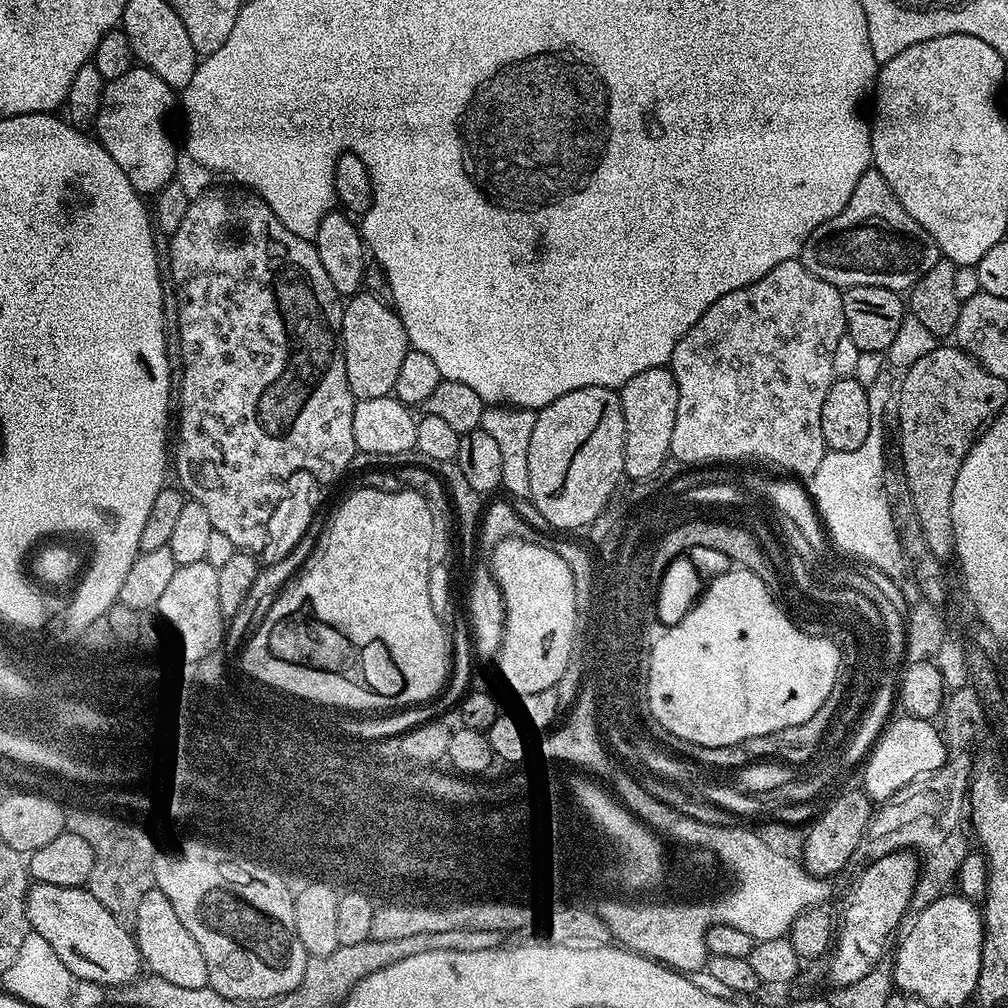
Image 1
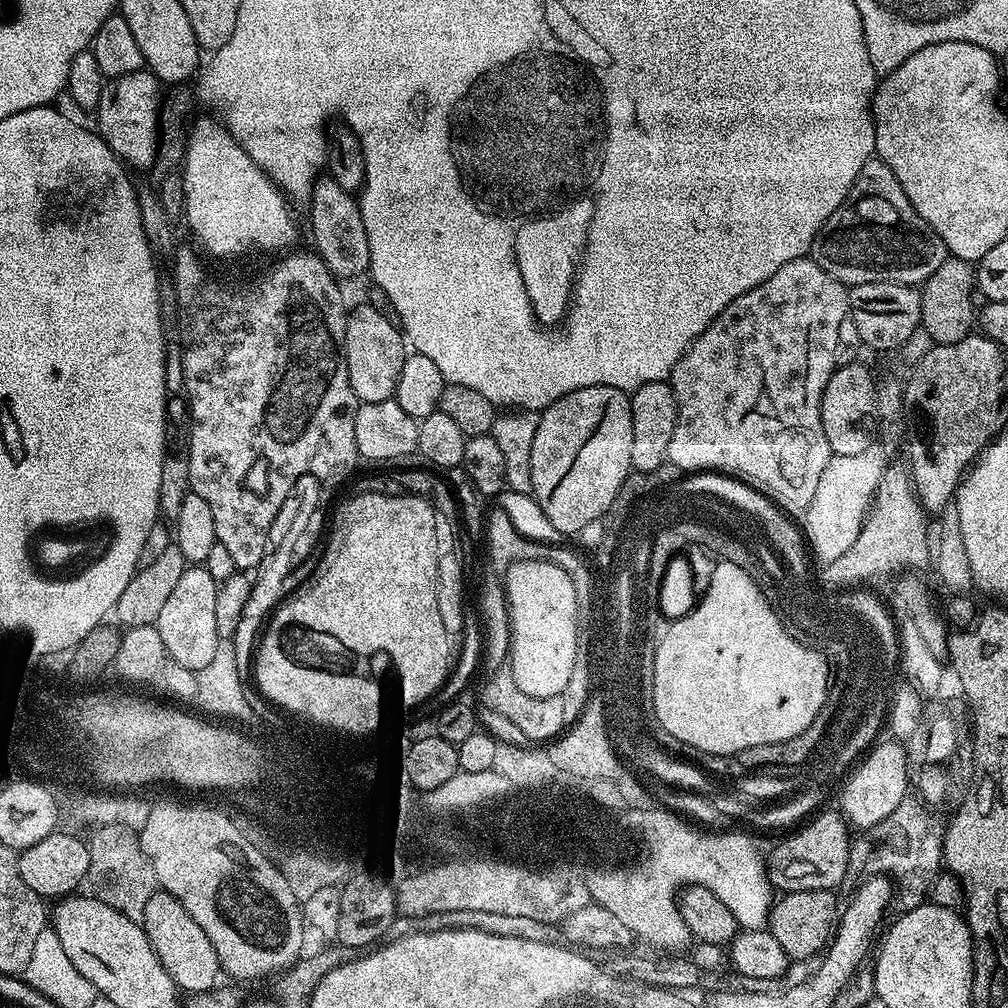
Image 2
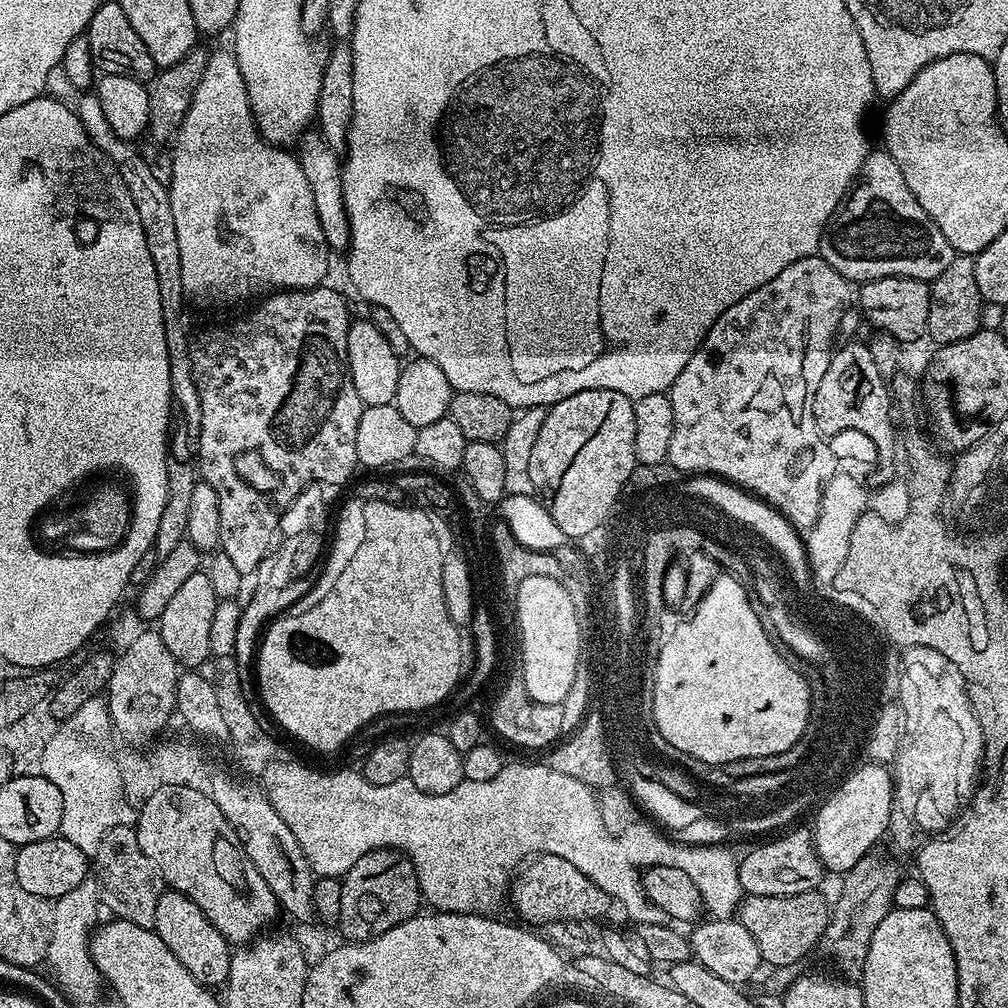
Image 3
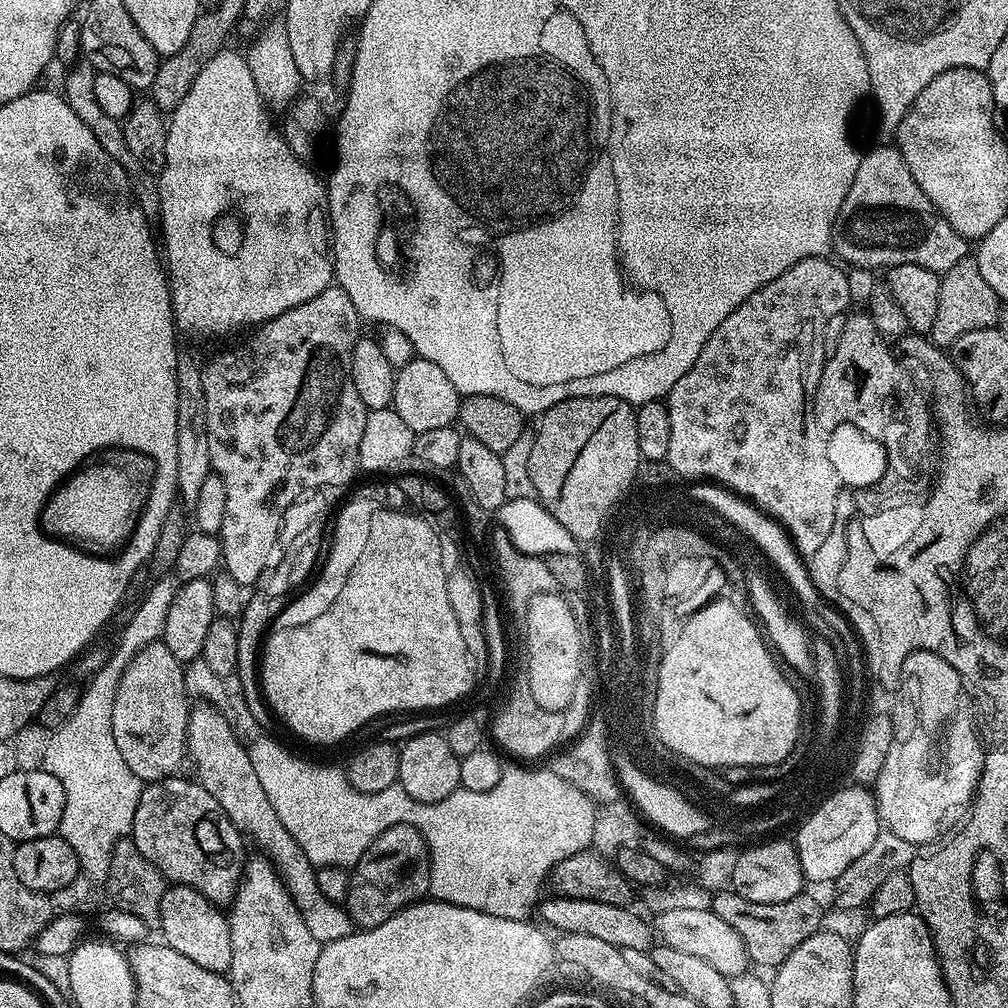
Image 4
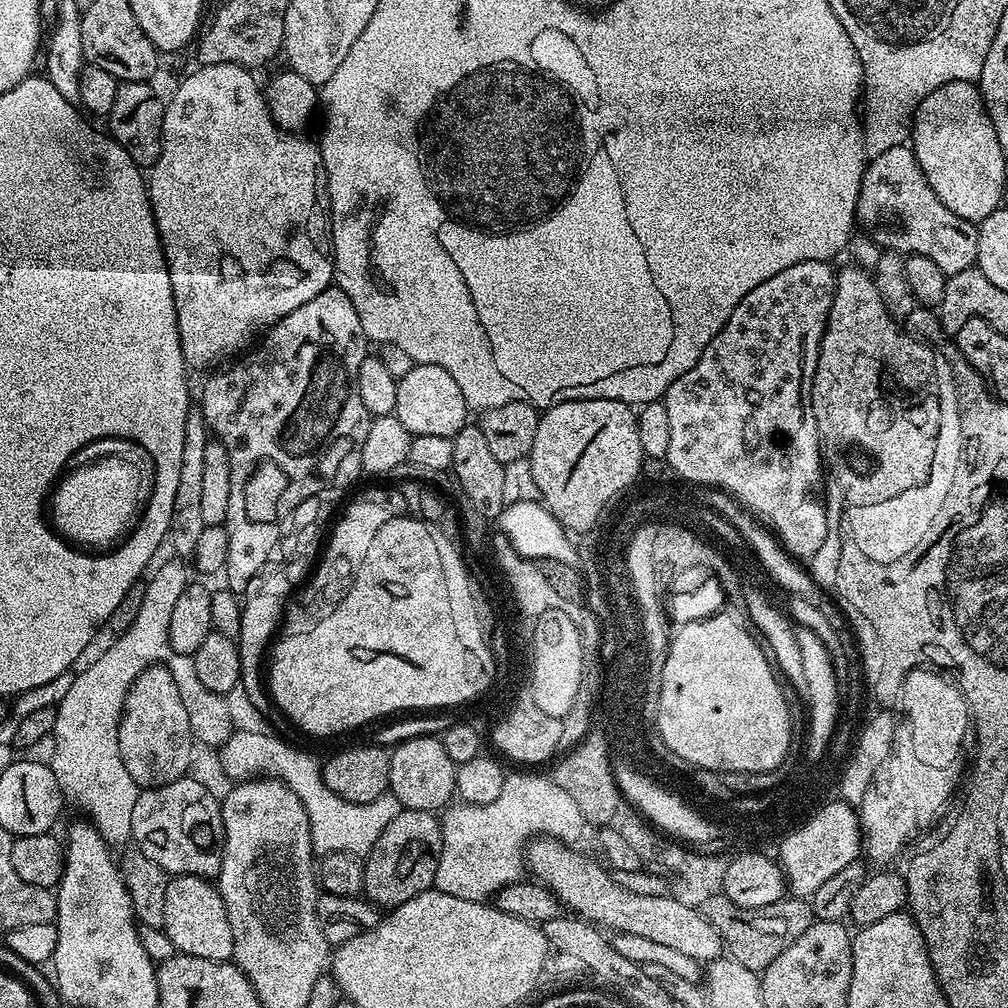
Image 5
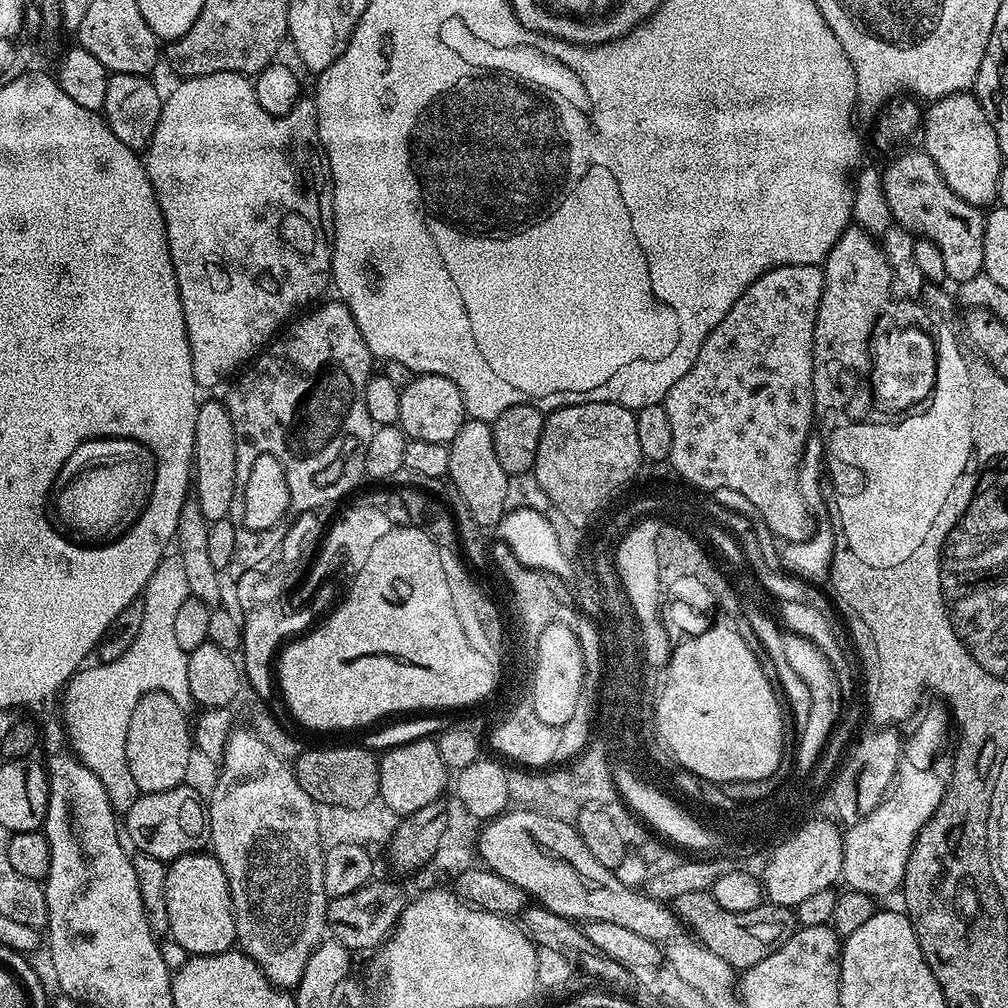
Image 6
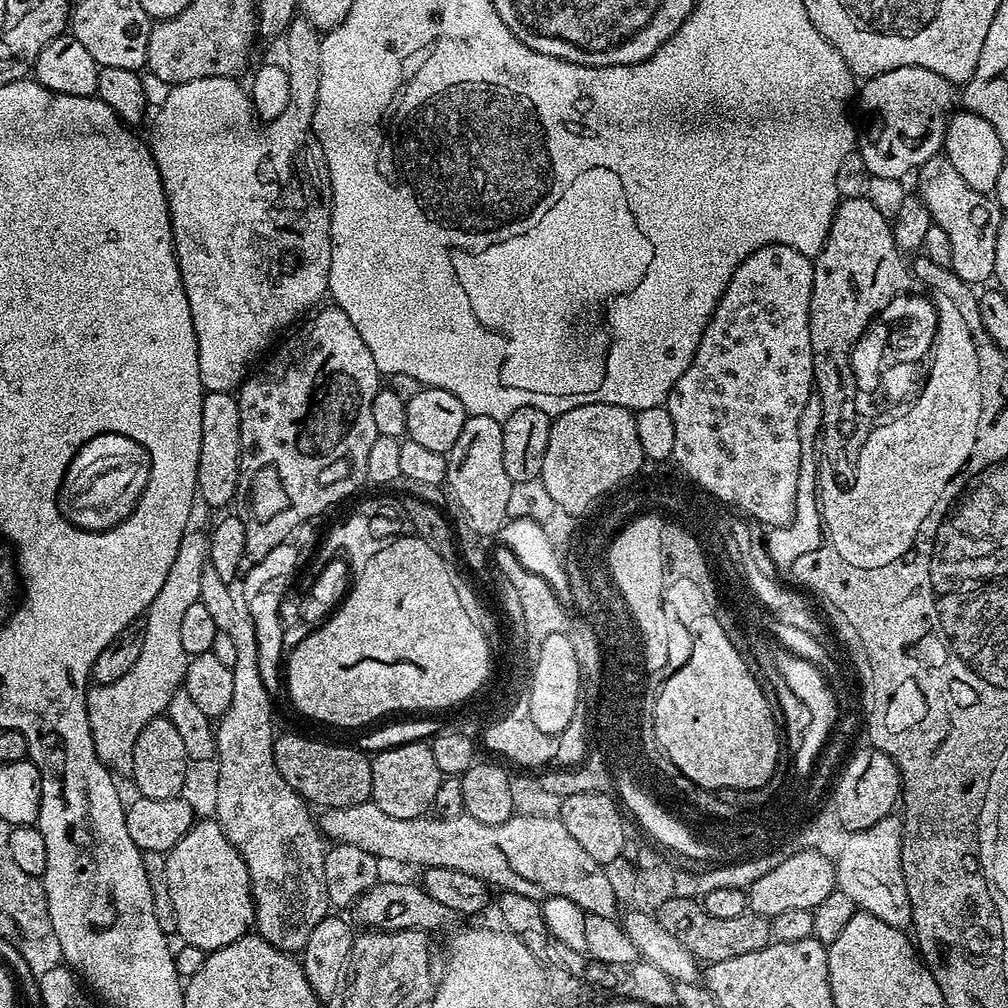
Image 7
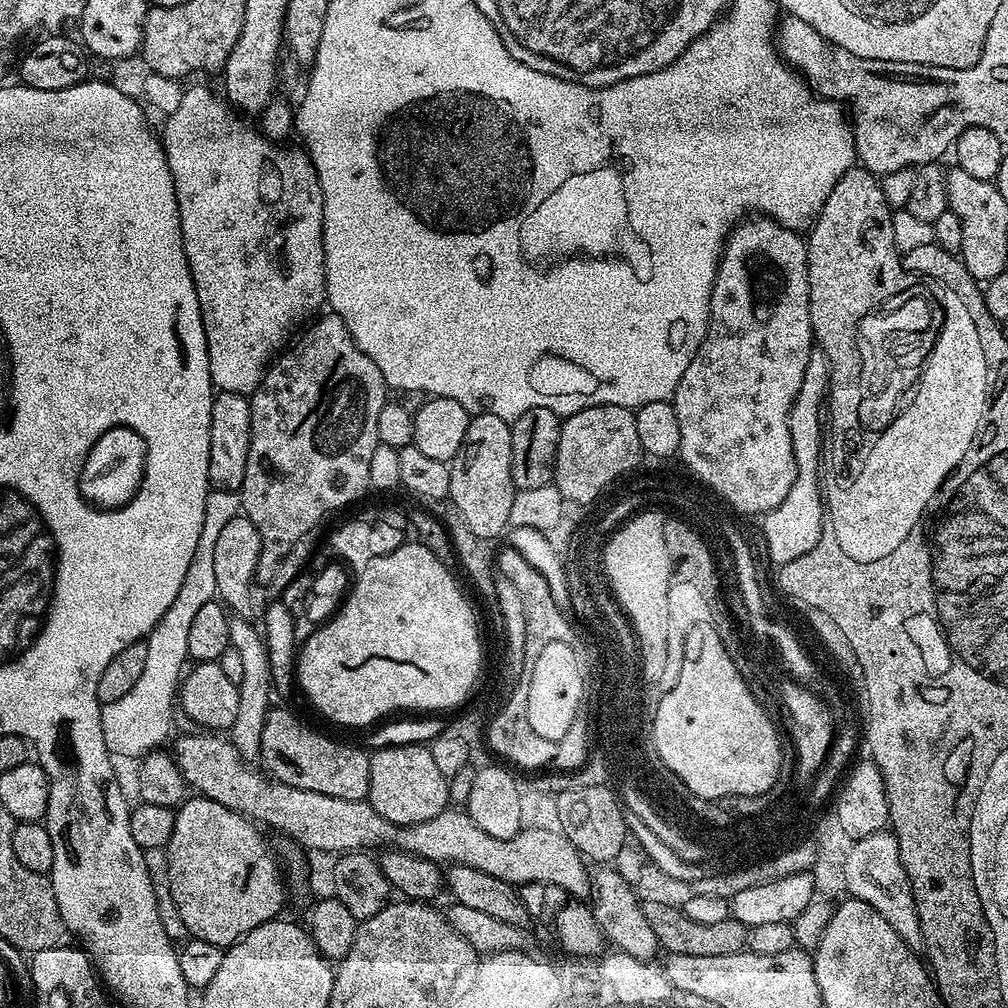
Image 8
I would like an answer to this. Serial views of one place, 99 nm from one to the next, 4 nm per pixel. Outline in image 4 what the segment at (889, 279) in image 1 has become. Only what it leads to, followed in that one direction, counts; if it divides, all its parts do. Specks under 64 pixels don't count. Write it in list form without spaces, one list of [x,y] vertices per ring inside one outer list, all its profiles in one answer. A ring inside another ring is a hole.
[[[895,146],[872,148],[861,155],[858,174],[854,174],[854,182],[840,207],[834,248],[840,251],[839,259],[845,265],[857,264],[860,268],[887,270],[899,264],[917,264],[941,274],[950,270],[950,266],[962,262],[962,258],[970,252],[969,241],[958,234],[958,230],[954,230],[954,226],[950,226],[950,222],[946,222],[944,215],[933,206],[930,198],[926,198],[922,186],[914,182],[914,174],[910,174],[906,158],[902,158],[899,148]]]

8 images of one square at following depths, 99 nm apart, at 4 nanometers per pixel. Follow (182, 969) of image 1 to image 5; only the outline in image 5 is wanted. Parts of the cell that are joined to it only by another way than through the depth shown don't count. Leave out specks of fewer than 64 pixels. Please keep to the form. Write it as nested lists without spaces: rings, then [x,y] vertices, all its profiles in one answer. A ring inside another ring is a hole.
[[[173,876],[169,879],[166,886],[166,918],[163,931],[169,936],[177,953],[225,962],[232,960],[234,934],[230,930],[230,918],[226,914],[226,906],[219,887],[211,879],[202,876]]]

